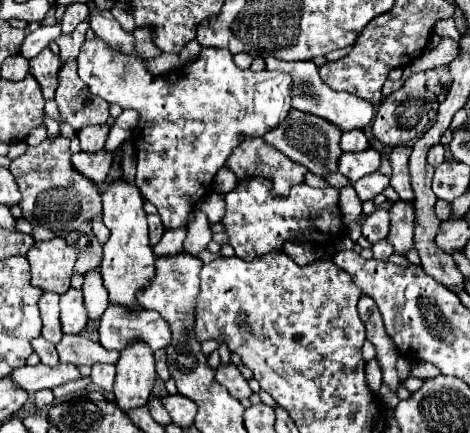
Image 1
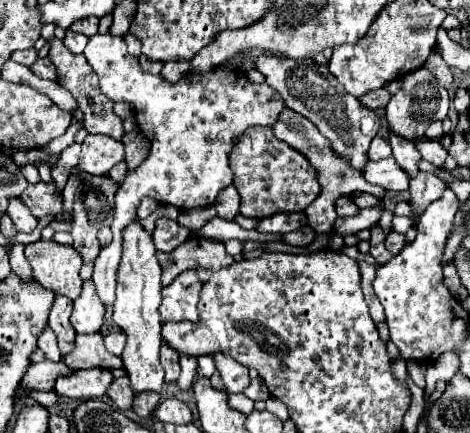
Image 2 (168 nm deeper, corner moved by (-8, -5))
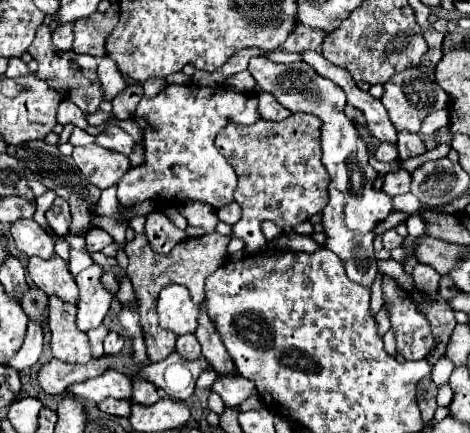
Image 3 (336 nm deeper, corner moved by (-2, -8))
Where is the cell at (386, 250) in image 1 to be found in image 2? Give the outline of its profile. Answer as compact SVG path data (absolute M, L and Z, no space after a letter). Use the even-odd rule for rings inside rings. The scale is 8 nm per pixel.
M390 233L390 235L386 237L386 249L388 249L392 255L400 253L400 249L402 249L404 245L406 245L406 239L404 239L402 233Z

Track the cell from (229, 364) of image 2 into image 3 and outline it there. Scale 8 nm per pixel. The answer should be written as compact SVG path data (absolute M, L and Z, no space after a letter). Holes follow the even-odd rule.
M200 304L200 318L198 318L198 328L196 328L196 338L198 338L200 346L202 346L202 356L210 362L212 370L218 376L236 374L234 362L230 360L230 356L228 356L218 332L214 330L214 324L206 316L204 304Z

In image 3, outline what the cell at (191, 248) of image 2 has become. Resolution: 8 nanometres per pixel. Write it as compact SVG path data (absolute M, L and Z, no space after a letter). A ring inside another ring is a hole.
M136 234L132 242L126 244L126 254L130 258L128 264L128 276L134 284L134 292L136 298L140 300L140 322L142 322L142 330L144 330L144 340L146 340L146 350L152 362L164 360L166 356L170 356L174 352L174 342L176 342L176 334L166 332L164 328L158 326L158 318L156 318L156 300L158 294L164 286L176 282L188 288L190 296L194 298L196 304L200 304L204 300L204 280L222 264L226 264L228 260L228 246L230 238L222 236L222 234L208 234L208 236L200 236L200 238L186 238L182 240L168 256L160 256L156 252L152 252L146 234Z

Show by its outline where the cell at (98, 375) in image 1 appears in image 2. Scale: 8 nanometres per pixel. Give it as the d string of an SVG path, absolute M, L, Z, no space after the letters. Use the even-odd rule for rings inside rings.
M118 377L118 379L114 379L106 395L110 397L110 401L114 401L114 403L118 405L118 409L124 409L124 411L126 411L126 409L132 407L134 391L132 391L132 387L130 387L128 377Z

